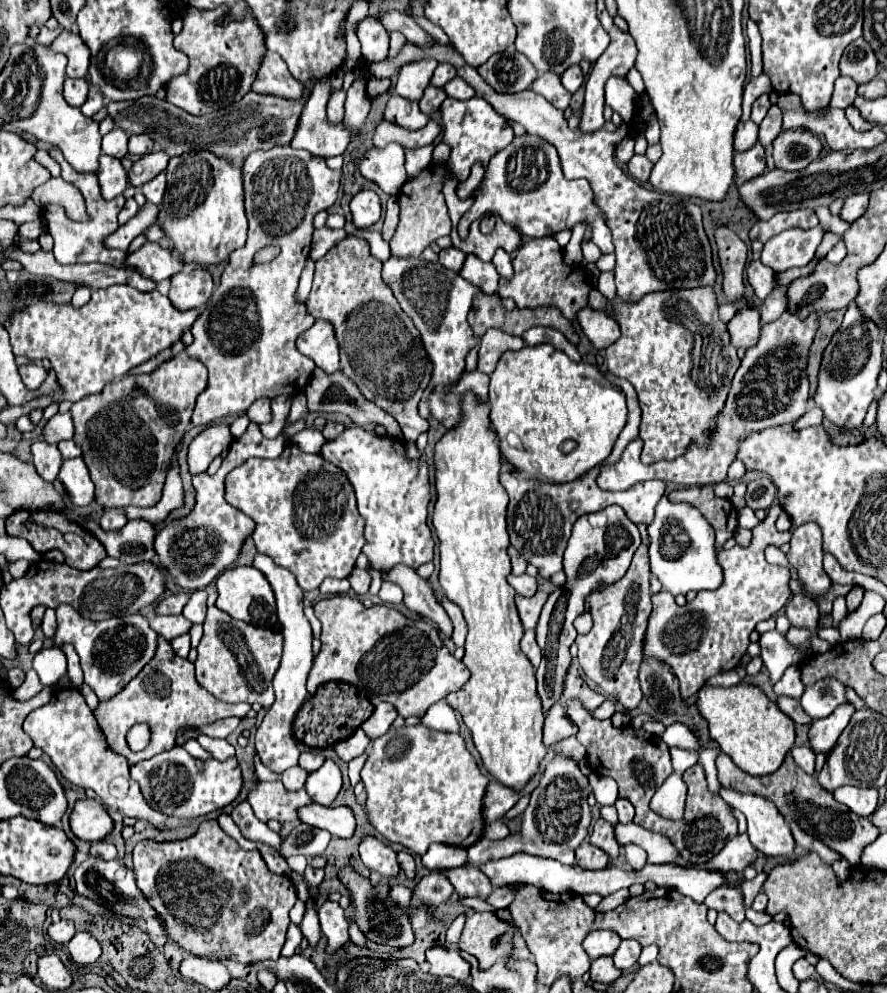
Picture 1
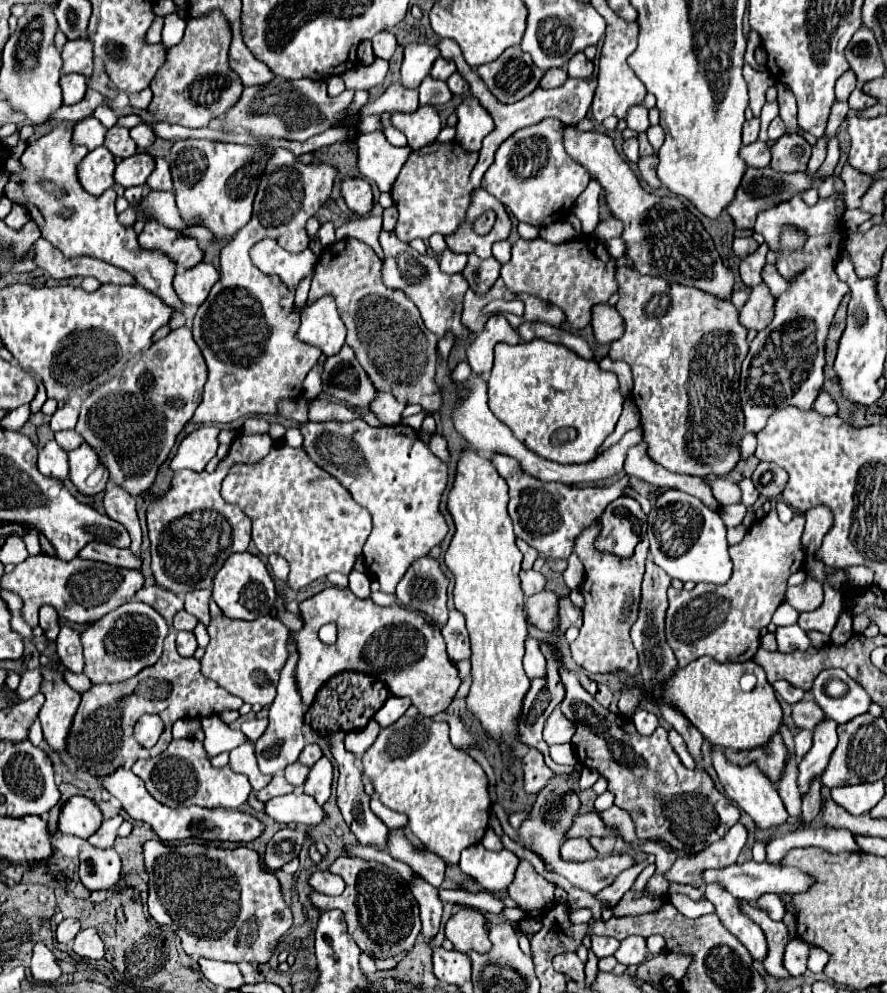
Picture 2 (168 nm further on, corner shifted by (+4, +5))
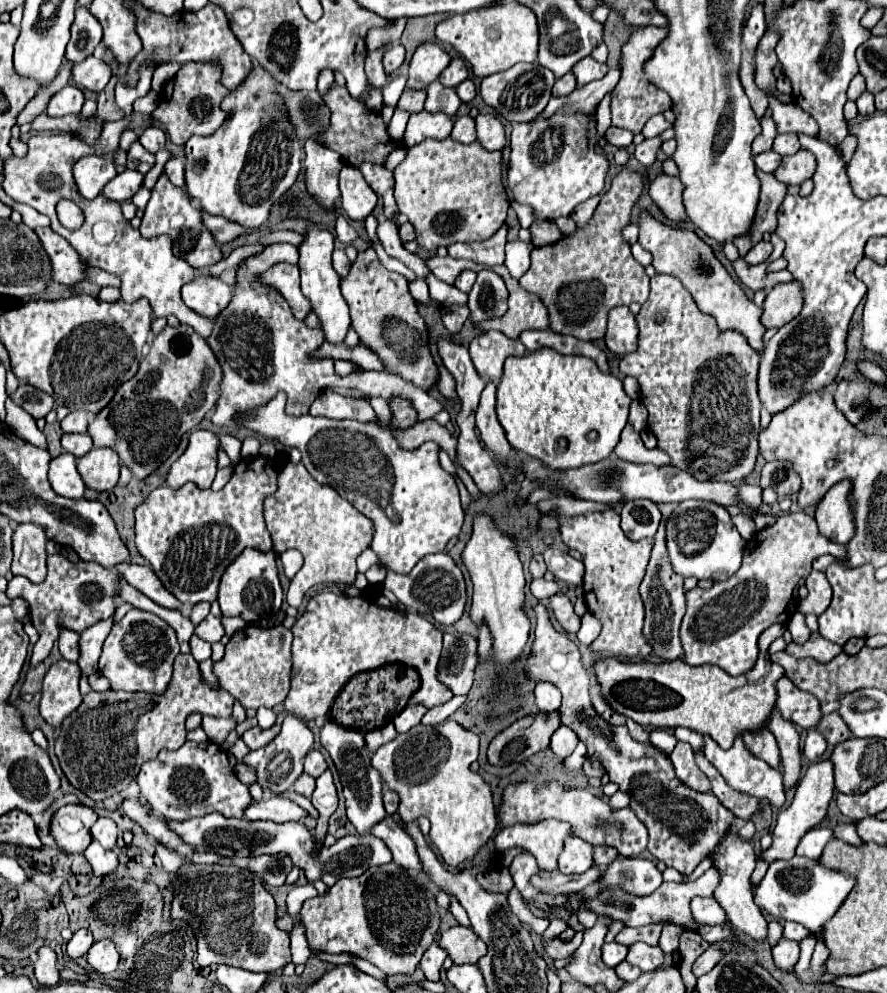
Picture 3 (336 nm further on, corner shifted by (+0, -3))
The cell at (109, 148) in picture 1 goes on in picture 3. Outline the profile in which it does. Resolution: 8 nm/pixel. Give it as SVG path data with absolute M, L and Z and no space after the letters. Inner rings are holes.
M134 141L128 149L128 159L126 159L126 167L128 169L136 169L140 173L146 173L150 167L154 165L154 155L148 153L140 141Z

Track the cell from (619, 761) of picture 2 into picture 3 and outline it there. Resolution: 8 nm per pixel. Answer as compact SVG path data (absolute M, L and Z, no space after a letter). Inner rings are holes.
M544 605L536 607L536 617L536 639L532 645L530 661L526 665L530 677L534 681L552 681L560 689L562 725L570 727L586 745L586 757L600 761L610 781L616 783L620 791L630 795L630 809L650 833L648 851L668 867L674 867L680 873L692 873L698 863L706 859L708 853L712 853L730 831L736 819L734 813L726 811L714 793L698 793L678 781L674 775L674 765L664 751L656 749L652 743L634 741L626 725L610 725L604 721L590 703L590 675L580 663L576 643L552 627L548 609Z

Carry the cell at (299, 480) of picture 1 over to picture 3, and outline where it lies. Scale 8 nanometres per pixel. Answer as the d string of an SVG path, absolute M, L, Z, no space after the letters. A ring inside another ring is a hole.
M288 461L278 473L276 493L264 499L264 521L272 537L272 551L276 555L296 549L302 553L304 563L290 581L286 601L292 607L300 607L306 591L320 583L348 583L356 579L356 559L370 547L374 537L374 523L358 513L348 501L344 501L332 487L318 483L302 463Z

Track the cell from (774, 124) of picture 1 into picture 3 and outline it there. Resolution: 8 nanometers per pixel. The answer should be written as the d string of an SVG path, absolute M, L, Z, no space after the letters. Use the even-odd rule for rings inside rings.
M780 133L780 135L776 135L772 149L776 153L780 153L780 155L792 155L792 153L796 153L800 149L798 135L796 133Z

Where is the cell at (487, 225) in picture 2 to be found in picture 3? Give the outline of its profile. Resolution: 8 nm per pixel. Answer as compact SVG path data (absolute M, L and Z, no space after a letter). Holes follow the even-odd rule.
M450 137L444 141L426 139L420 145L408 149L406 159L394 169L394 197L398 211L408 217L414 225L416 241L424 249L436 249L440 245L448 247L452 243L480 243L488 241L506 221L508 197L502 185L502 151L486 151L478 145L478 141L462 145L452 141Z

